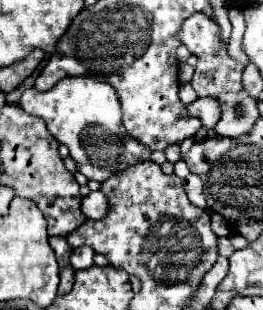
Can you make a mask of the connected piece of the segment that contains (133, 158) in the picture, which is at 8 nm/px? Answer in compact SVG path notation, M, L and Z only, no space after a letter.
M67 77L49 91L27 89L21 95L19 105L47 123L49 133L63 145L77 161L79 171L87 179L105 181L115 173L129 169L141 161L147 161L151 149L137 143L121 125L121 107L115 89L109 83L89 77Z

